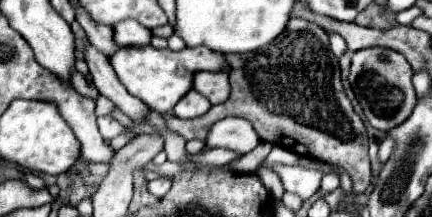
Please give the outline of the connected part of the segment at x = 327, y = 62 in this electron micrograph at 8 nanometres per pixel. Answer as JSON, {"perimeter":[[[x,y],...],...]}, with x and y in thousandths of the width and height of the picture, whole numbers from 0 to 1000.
{"perimeter":[[[671,88],[657,152],[625,207],[583,244],[523,253],[532,300],[537,429],[523,475],[495,484],[458,548],[412,548],[380,530],[384,576],[417,613],[431,650],[472,650],[486,585],[523,530],[574,548],[606,650],[639,659],[694,724],[736,733],[792,770],[815,834],[824,894],[843,889],[856,853],[852,622],[838,548],[824,530],[787,373],[778,253],[764,235],[759,161],[731,106],[708,88]]]}

